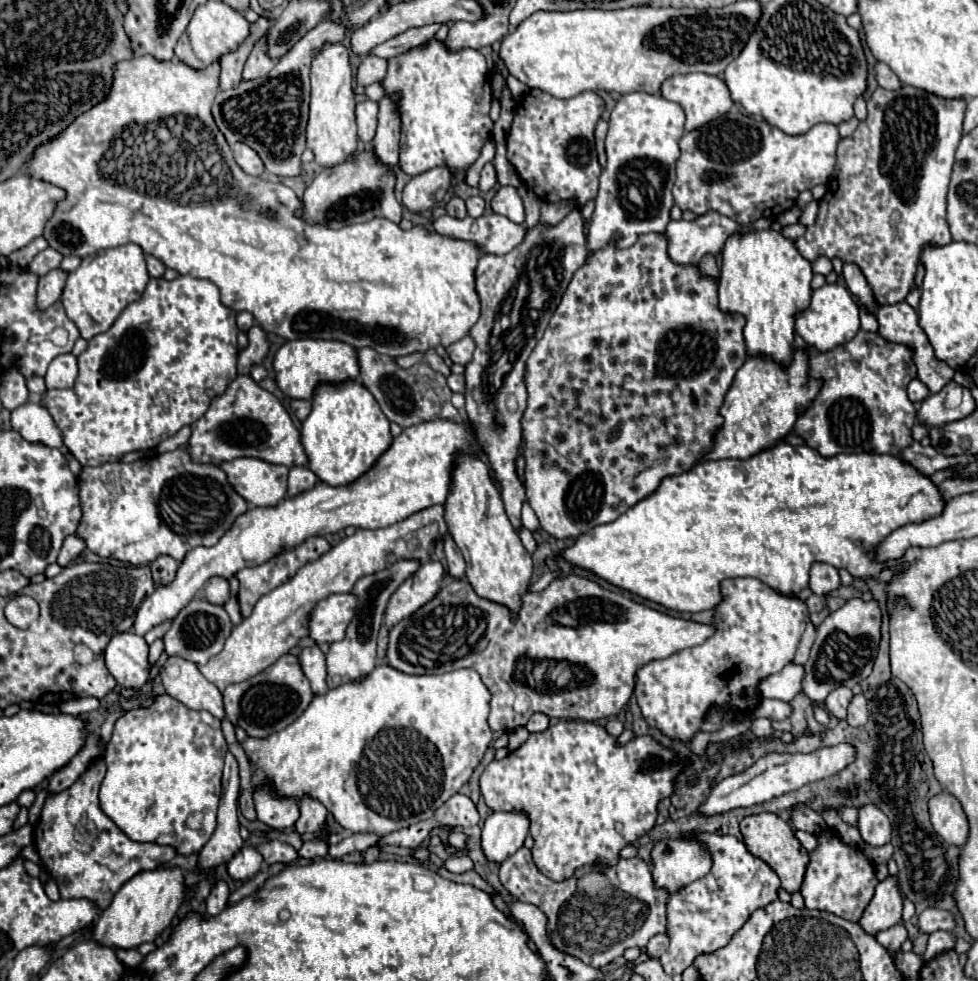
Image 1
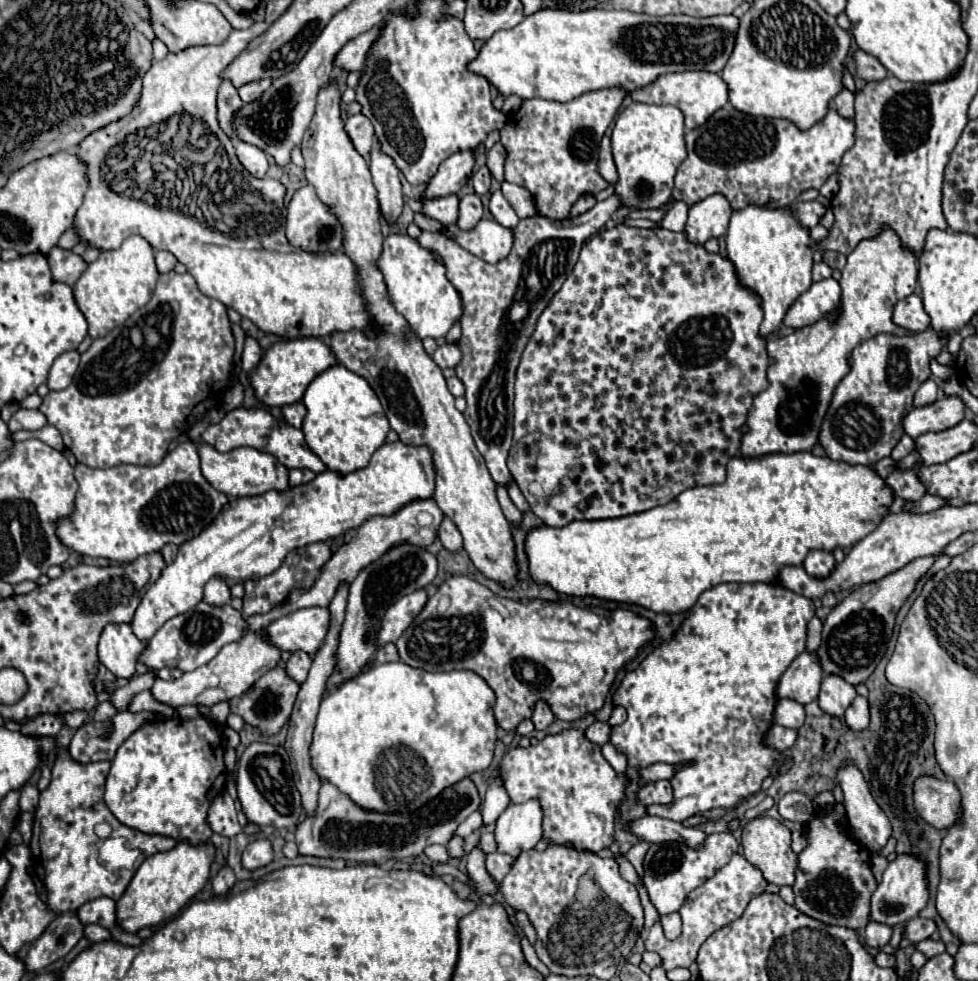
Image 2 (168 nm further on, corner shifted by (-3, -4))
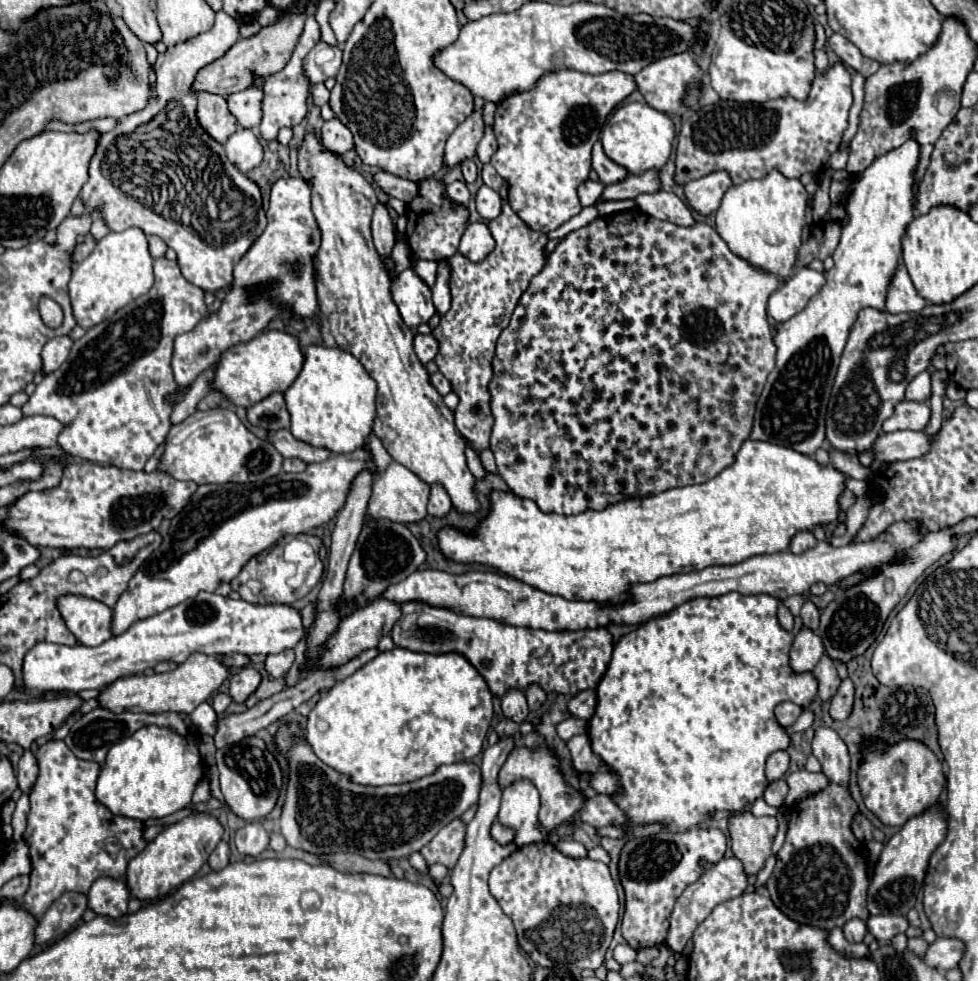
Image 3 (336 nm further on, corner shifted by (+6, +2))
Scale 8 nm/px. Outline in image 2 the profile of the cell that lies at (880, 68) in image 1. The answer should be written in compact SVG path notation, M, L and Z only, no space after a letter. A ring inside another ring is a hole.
M857 51L855 53L855 61L857 61L857 73L861 79L865 81L883 81L887 77L887 69L871 55Z

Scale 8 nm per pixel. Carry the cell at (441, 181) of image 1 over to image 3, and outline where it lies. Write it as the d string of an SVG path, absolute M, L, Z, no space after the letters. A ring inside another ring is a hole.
M482 109L474 111L464 123L460 123L446 143L444 163L454 167L454 165L462 163L466 157L474 157L476 145L484 135L484 127L486 125L484 125L484 117L482 117Z

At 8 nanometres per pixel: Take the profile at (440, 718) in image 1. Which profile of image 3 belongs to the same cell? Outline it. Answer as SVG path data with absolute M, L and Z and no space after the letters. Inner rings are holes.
M394 647L320 697L306 725L314 753L360 785L416 781L444 763L476 757L494 709L484 677L460 653L424 655Z

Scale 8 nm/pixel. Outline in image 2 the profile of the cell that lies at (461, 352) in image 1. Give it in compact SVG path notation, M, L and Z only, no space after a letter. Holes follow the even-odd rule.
M445 343L445 345L441 345L441 347L437 347L437 351L435 351L435 355L433 355L433 361L441 367L441 369L445 369L445 367L457 367L459 363L461 363L461 349L459 349L459 345L449 345L449 343Z

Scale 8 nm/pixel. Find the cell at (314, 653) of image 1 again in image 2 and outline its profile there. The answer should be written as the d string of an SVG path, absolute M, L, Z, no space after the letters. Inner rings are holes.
M293 653L291 659L287 661L287 667L285 667L287 675L293 677L297 683L303 683L307 673L309 673L309 669L311 669L311 663L313 663L311 655L307 655L307 653Z

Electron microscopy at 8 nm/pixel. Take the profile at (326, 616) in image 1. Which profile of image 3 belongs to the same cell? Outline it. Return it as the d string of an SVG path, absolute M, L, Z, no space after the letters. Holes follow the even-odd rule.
M198 593L196 599L188 599L176 607L170 607L154 617L142 619L132 623L128 631L124 631L118 637L112 637L104 641L98 647L86 647L86 645L56 645L56 643L38 643L28 651L24 657L24 667L22 667L22 679L24 679L24 689L26 691L36 691L36 693L78 693L84 689L100 689L118 677L124 675L134 675L142 673L148 667L154 667L160 661L176 661L184 663L192 653L204 653L204 655L232 655L232 653L262 653L262 655L272 655L280 653L284 649L292 649L302 637L304 637L304 627L300 613L290 607L290 605L254 605L242 599L230 599L222 597L216 593Z

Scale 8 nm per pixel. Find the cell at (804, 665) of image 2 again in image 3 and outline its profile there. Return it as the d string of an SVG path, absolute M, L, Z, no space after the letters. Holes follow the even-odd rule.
M802 627L800 633L794 637L794 645L790 651L790 665L794 671L812 671L818 659L824 655L824 645L820 643L820 637L808 629Z

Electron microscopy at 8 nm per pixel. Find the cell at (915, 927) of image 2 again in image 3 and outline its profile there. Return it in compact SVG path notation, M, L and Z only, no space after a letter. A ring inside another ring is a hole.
M872 915L866 921L868 933L872 933L878 941L880 939L892 939L896 933L904 933L908 929L908 919L898 915Z

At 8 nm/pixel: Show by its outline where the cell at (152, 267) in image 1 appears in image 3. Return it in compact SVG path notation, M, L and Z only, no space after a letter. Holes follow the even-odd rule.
M150 235L148 237L148 243L150 243L150 253L152 253L152 257L154 259L158 259L158 257L164 257L164 253L166 253L166 243L160 239L160 237L156 237L156 235Z

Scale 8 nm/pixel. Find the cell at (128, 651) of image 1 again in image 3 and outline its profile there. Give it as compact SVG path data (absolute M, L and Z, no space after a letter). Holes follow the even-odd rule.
M60 595L56 605L70 633L84 645L100 645L110 639L112 609L102 601L88 599L82 595Z

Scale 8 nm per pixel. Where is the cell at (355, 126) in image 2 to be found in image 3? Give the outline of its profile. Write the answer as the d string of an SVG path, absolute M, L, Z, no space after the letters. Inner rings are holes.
M338 119L326 121L320 129L320 137L322 137L324 149L332 151L334 155L342 155L354 147L352 133Z

